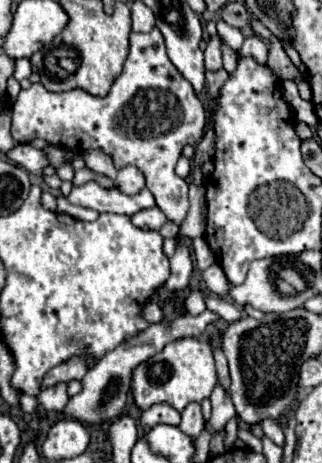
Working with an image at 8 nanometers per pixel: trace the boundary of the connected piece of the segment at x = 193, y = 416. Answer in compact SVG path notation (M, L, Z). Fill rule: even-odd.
M188 404L186 410L182 412L182 422L178 426L184 434L188 434L192 440L196 440L204 428L204 418L200 404Z

